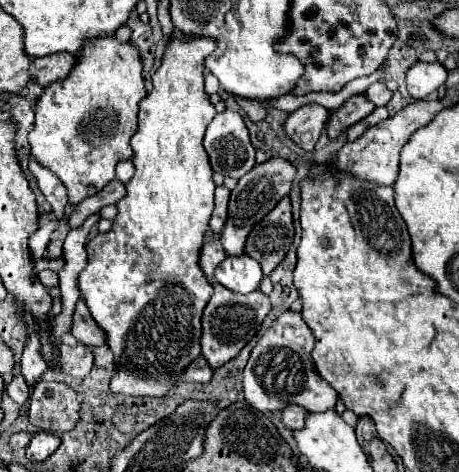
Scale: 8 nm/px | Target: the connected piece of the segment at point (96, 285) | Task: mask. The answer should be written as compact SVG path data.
M176 34L166 42L166 50L164 50L164 58L160 68L156 70L156 74L152 76L152 92L140 102L140 114L138 114L138 130L132 136L132 150L134 150L134 176L130 178L130 182L126 184L128 194L116 204L118 208L118 218L114 220L114 226L110 232L106 234L98 234L94 236L88 244L86 244L86 252L88 252L88 266L80 272L78 276L78 288L80 294L86 302L86 306L92 312L92 318L98 322L98 326L106 332L108 336L108 346L114 352L114 362L120 370L116 370L114 378L110 380L110 388L114 392L120 394L130 394L130 396L164 396L172 386L178 384L178 376L180 372L196 358L200 356L200 316L202 310L206 306L206 302L210 300L212 294L212 284L206 280L206 276L202 274L200 266L198 266L198 250L200 244L204 240L204 234L208 232L208 220L214 208L214 180L212 180L212 166L206 158L206 150L202 146L202 138L206 132L206 126L212 122L212 118L216 116L216 108L210 102L210 96L204 92L204 60L214 52L214 40L212 38L186 38L186 34Z

